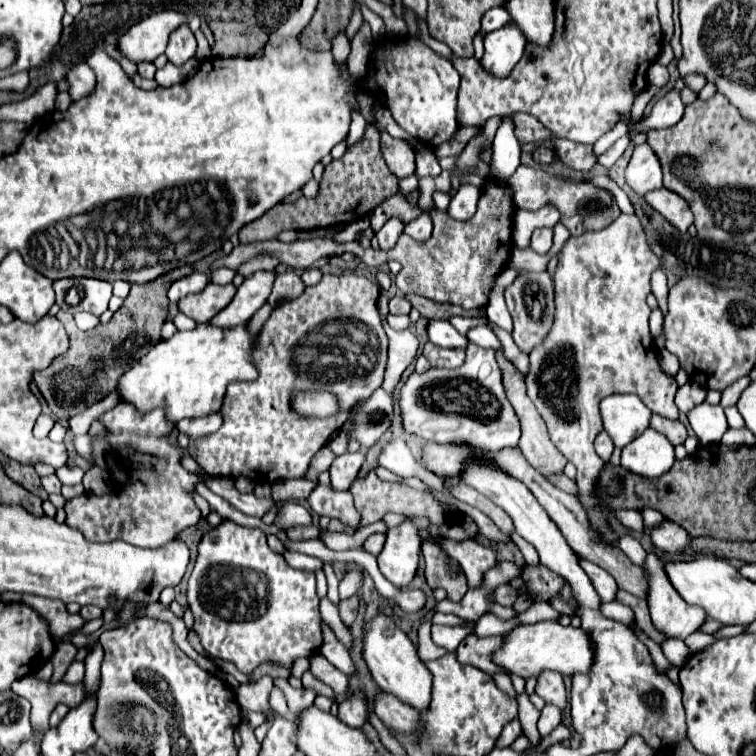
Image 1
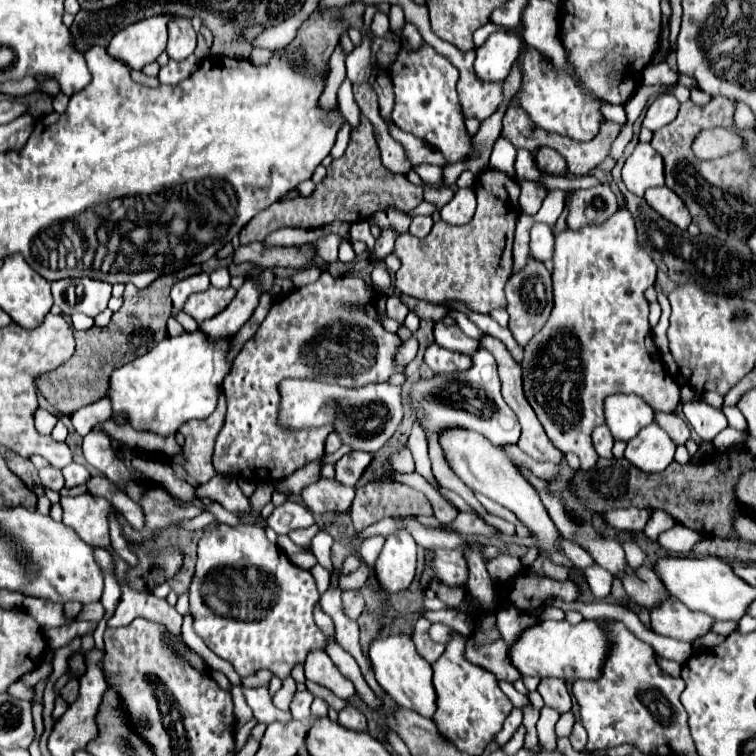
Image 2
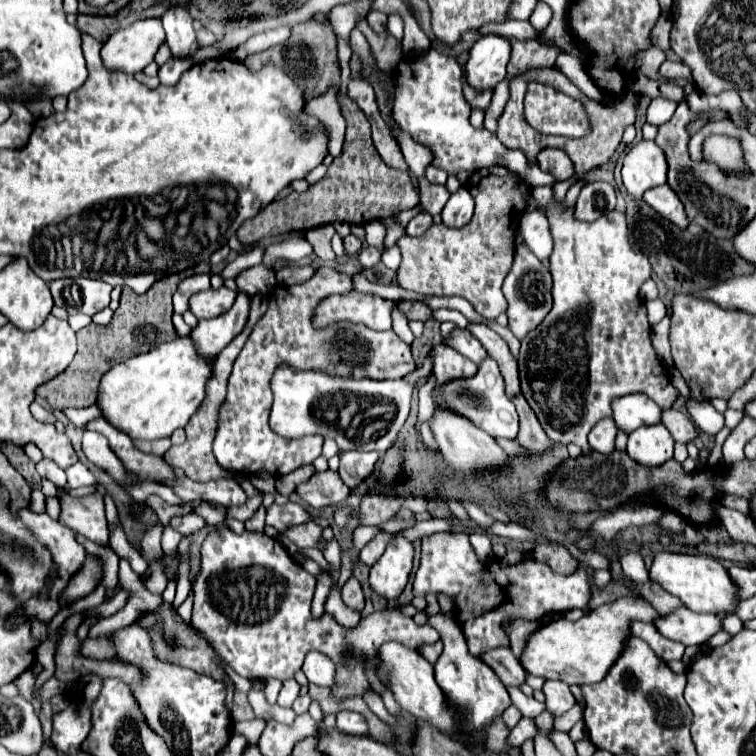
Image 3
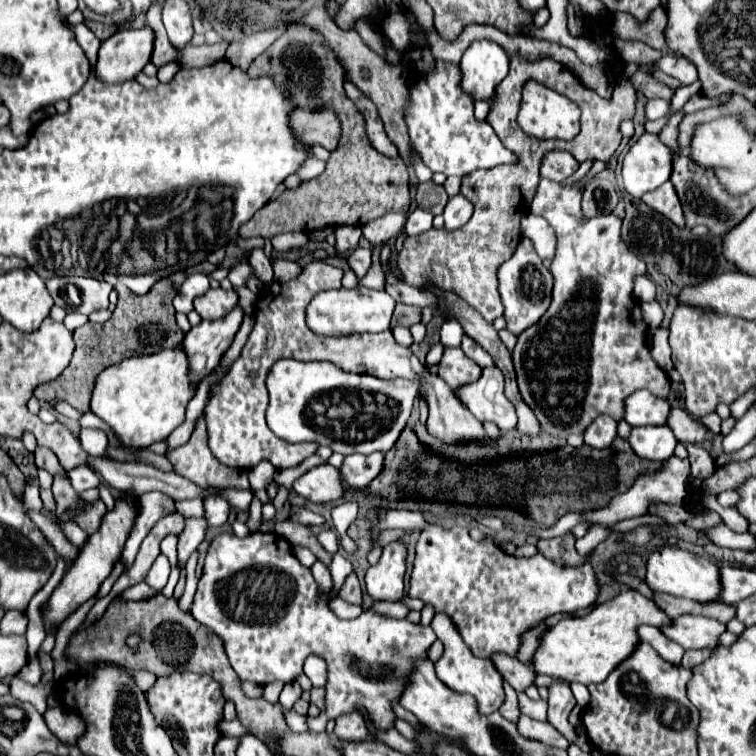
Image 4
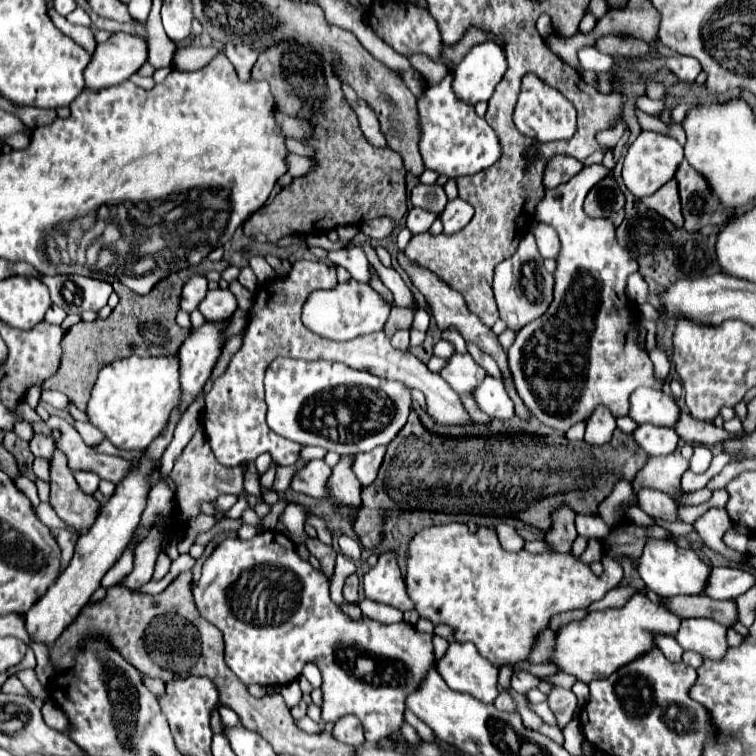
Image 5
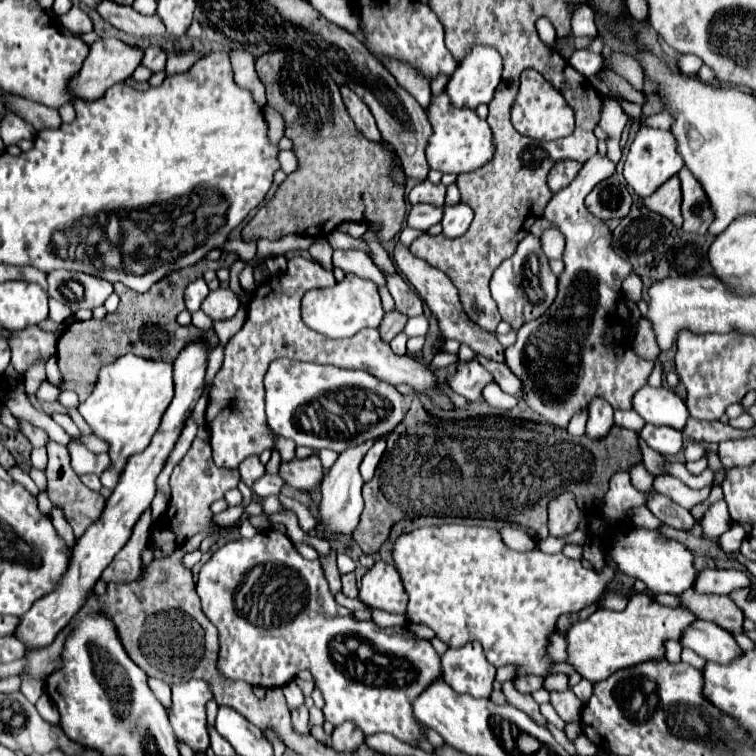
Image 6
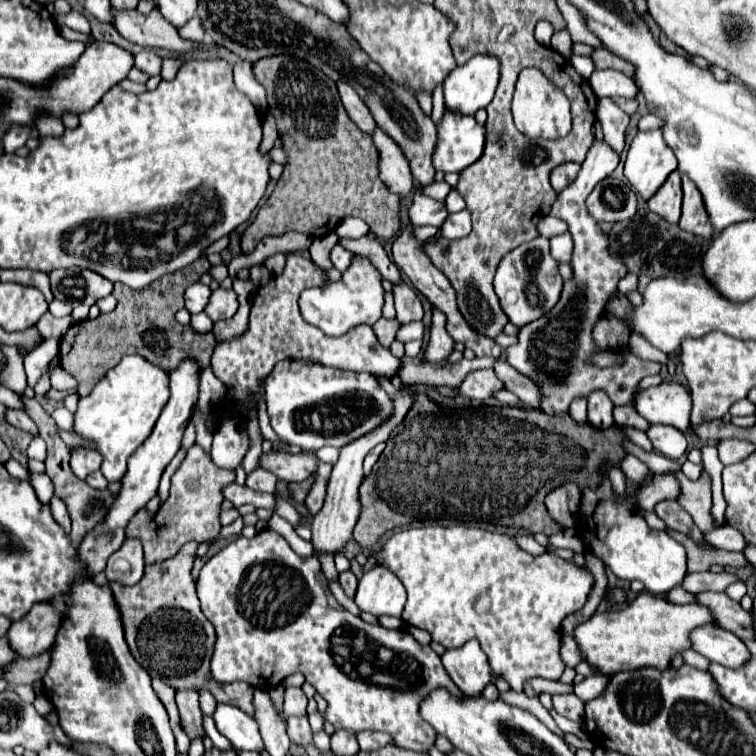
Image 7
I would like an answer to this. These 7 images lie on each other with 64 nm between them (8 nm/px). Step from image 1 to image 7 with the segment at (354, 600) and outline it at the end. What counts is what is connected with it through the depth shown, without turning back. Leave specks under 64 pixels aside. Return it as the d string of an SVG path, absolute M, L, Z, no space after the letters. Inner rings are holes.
M346 570L346 572L340 574L338 582L340 582L340 586L344 588L346 596L348 596L348 598L354 598L354 594L356 594L356 586L358 586L358 578L356 578L350 570Z

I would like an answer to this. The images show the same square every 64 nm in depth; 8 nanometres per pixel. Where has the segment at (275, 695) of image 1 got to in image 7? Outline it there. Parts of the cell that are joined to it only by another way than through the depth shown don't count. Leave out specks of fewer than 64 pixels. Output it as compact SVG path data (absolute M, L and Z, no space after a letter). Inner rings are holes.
M286 686L284 704L282 704L284 718L290 718L290 716L306 716L306 706L308 706L308 698L302 692L302 688Z

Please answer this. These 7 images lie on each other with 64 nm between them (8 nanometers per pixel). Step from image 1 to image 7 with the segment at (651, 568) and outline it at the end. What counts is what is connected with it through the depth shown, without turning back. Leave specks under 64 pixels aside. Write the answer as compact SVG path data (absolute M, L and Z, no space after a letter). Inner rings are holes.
M718 626L696 628L696 632L692 632L692 648L710 662L718 662L728 668L740 668L750 660L750 652L744 642Z

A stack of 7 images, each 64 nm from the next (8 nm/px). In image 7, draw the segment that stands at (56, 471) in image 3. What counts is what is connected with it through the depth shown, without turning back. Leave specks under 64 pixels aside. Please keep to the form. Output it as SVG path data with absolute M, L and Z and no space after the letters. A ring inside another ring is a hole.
M6 408L6 414L4 414L4 418L6 418L6 422L8 424L12 424L12 426L16 426L16 428L20 428L20 430L26 430L26 432L30 432L30 434L38 434L38 428L36 428L36 424L30 420L30 416L26 414L26 412L22 412L22 410L14 410L14 408Z

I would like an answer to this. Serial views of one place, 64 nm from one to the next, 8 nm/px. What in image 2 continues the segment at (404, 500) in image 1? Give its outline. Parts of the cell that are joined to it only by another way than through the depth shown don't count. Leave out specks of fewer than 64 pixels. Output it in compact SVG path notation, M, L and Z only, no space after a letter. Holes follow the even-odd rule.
M368 484L356 490L352 502L350 518L356 530L364 530L370 524L386 516L410 516L426 514L432 516L432 506L428 498L404 484Z

